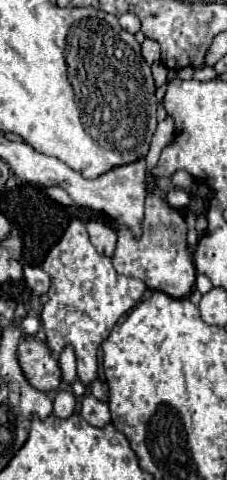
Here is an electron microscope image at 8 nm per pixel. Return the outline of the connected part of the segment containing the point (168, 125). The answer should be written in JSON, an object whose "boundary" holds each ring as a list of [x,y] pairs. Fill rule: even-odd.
{"boundary":[[[168,114],[166,120],[158,122],[158,128],[154,132],[154,138],[152,138],[152,144],[150,144],[150,150],[148,150],[148,156],[146,156],[148,172],[150,172],[150,168],[154,168],[154,164],[158,162],[158,156],[160,156],[162,148],[166,144],[170,144],[172,138],[174,138],[174,118]]]}

